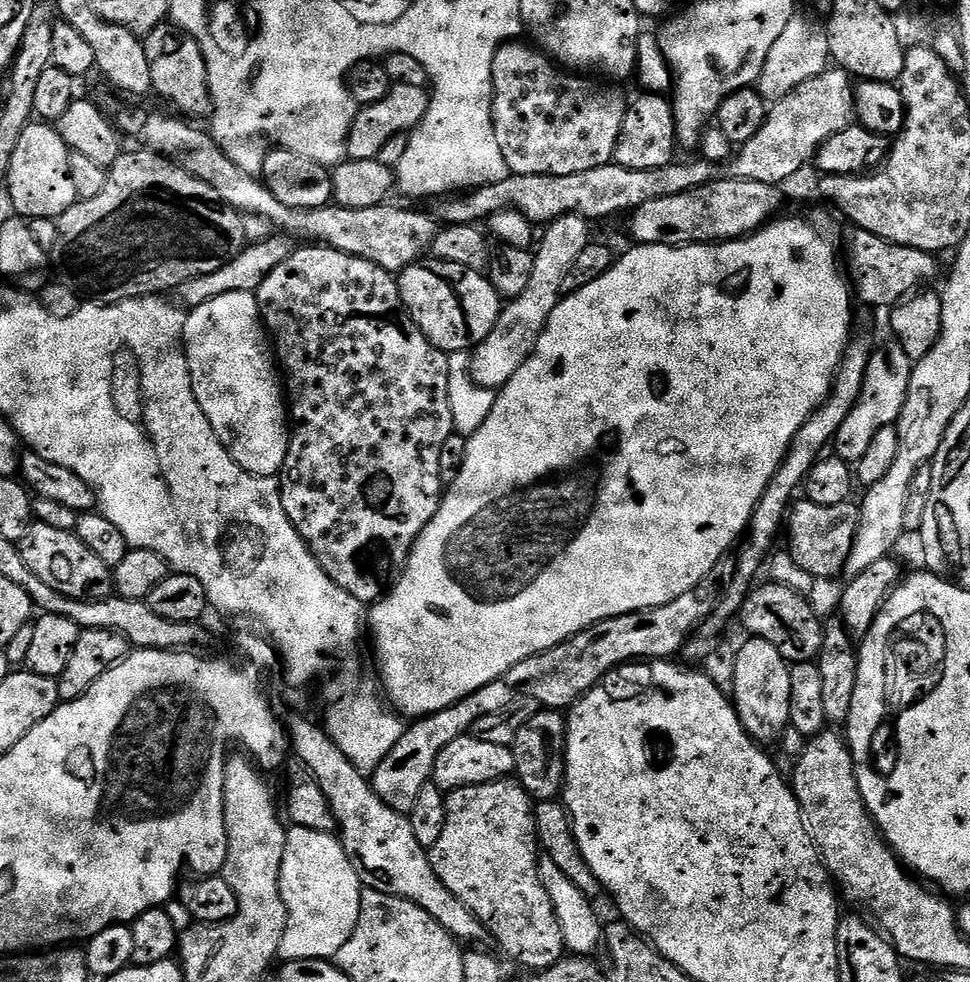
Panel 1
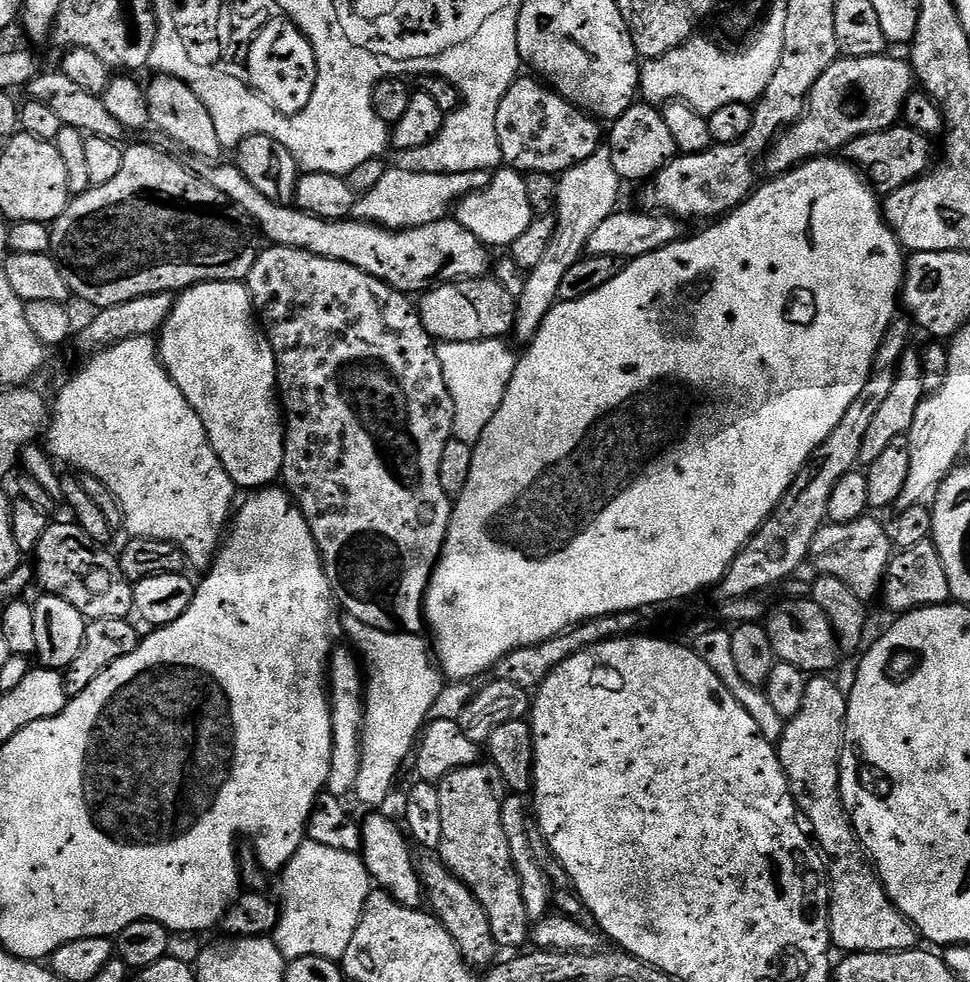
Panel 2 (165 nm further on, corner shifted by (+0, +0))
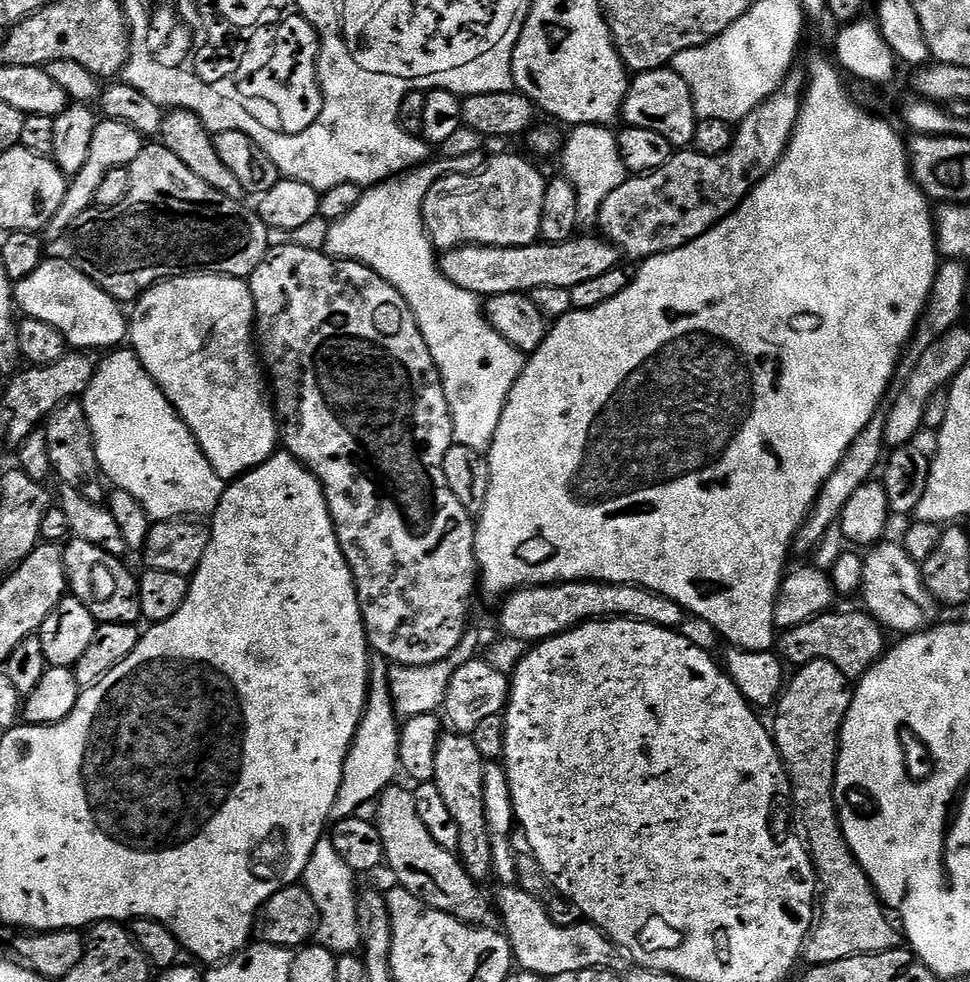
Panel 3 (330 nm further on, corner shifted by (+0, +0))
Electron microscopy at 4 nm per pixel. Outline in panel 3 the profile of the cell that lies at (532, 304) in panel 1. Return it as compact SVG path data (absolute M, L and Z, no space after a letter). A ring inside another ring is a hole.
M578 124L569 131L572 132L569 136L567 133L562 144L562 172L578 194L578 218L584 226L596 224L602 202L606 202L606 198L614 194L614 190L618 190L618 186L622 186L622 182L630 176L627 166L622 162L616 141L617 133L612 131L611 127L602 124Z

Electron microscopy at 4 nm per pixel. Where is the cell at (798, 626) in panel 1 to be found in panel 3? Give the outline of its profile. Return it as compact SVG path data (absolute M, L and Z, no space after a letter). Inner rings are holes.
M833 610L814 618L810 622L802 622L802 626L783 629L778 640L778 652L789 665L799 666L815 660L834 662L838 670L849 682L859 681L885 654L885 629L867 611L839 612Z

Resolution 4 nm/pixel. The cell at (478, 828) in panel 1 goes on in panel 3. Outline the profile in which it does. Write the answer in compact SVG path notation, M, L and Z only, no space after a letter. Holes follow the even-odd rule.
M448 730L438 742L438 754L434 754L434 774L438 791L458 822L458 838L460 839L460 863L471 874L472 879L484 882L487 876L493 875L492 847L490 846L490 830L486 822L486 802L484 801L484 766L486 761L478 754L478 746L474 746L471 735Z

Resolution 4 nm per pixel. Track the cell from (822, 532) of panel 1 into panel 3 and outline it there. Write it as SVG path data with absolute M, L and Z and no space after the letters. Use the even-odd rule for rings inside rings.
M881 542L869 547L864 556L863 607L889 633L911 634L933 627L938 620L938 605L930 590L926 590L921 565L906 554L903 543L888 543Z

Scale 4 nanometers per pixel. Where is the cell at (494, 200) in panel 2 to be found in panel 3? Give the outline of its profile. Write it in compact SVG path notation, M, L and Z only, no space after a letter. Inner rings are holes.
M520 156L491 157L474 174L447 175L434 182L426 202L422 202L422 218L432 247L447 250L463 244L485 244L513 248L537 243L546 176L528 160Z

